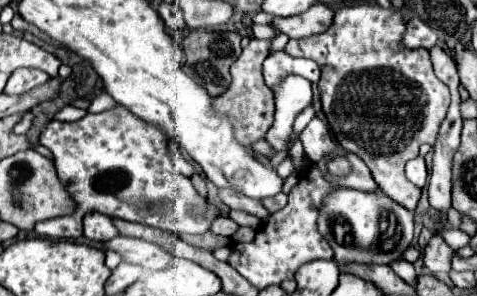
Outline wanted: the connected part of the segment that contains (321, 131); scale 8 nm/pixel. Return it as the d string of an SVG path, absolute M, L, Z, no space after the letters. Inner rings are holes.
M313 118L313 120L305 126L305 130L301 132L299 140L301 140L301 144L303 144L305 154L307 154L313 162L317 162L317 160L333 154L333 150L335 150L335 142L333 142L333 138L331 138L331 132L329 132L327 124L325 124L323 120L319 120L319 118Z

